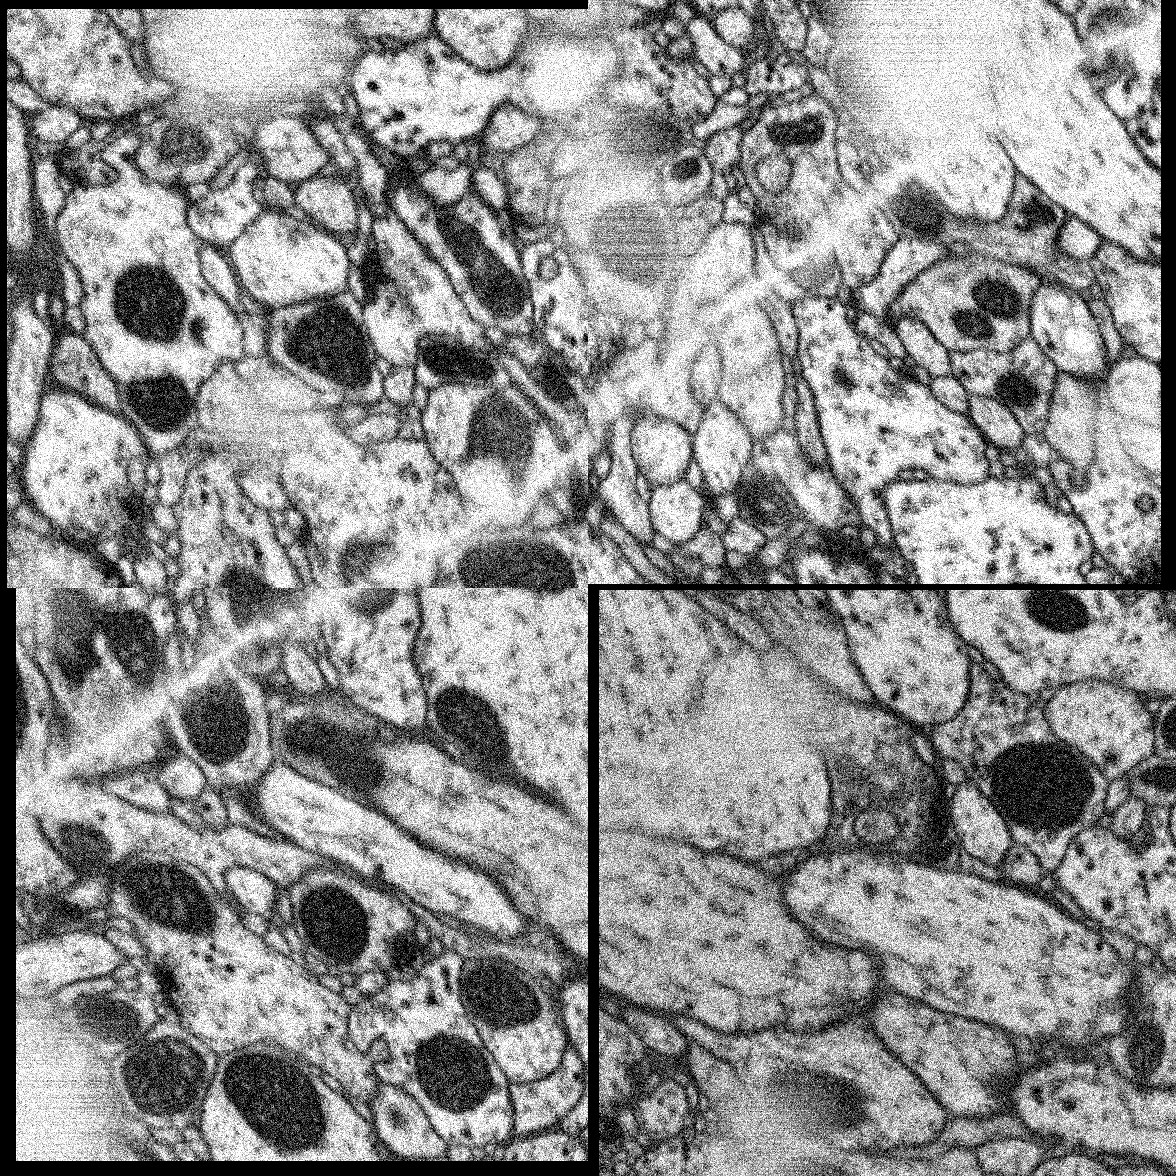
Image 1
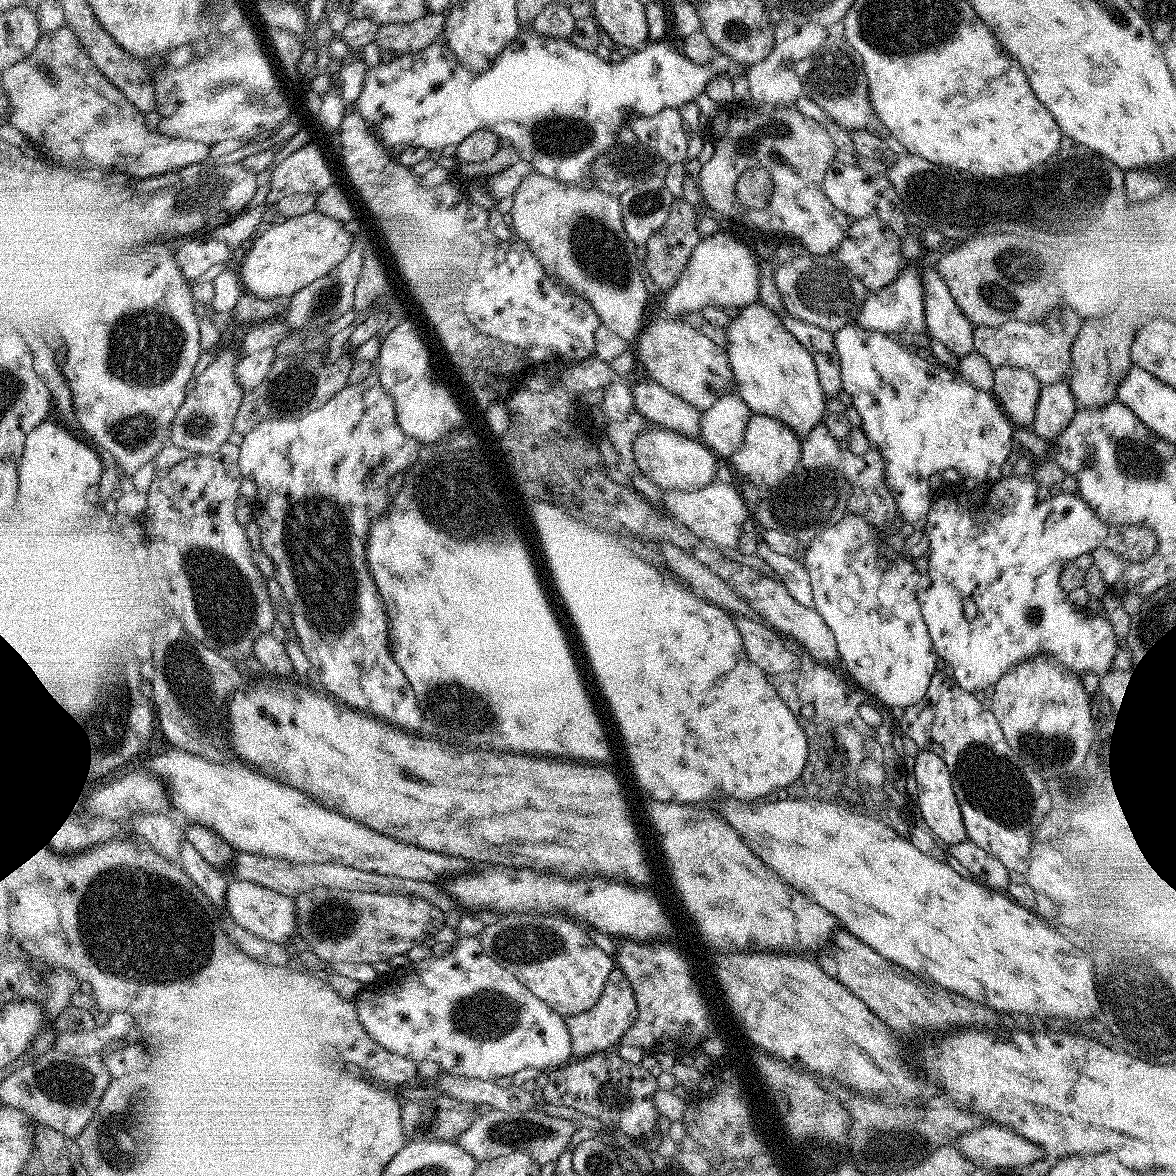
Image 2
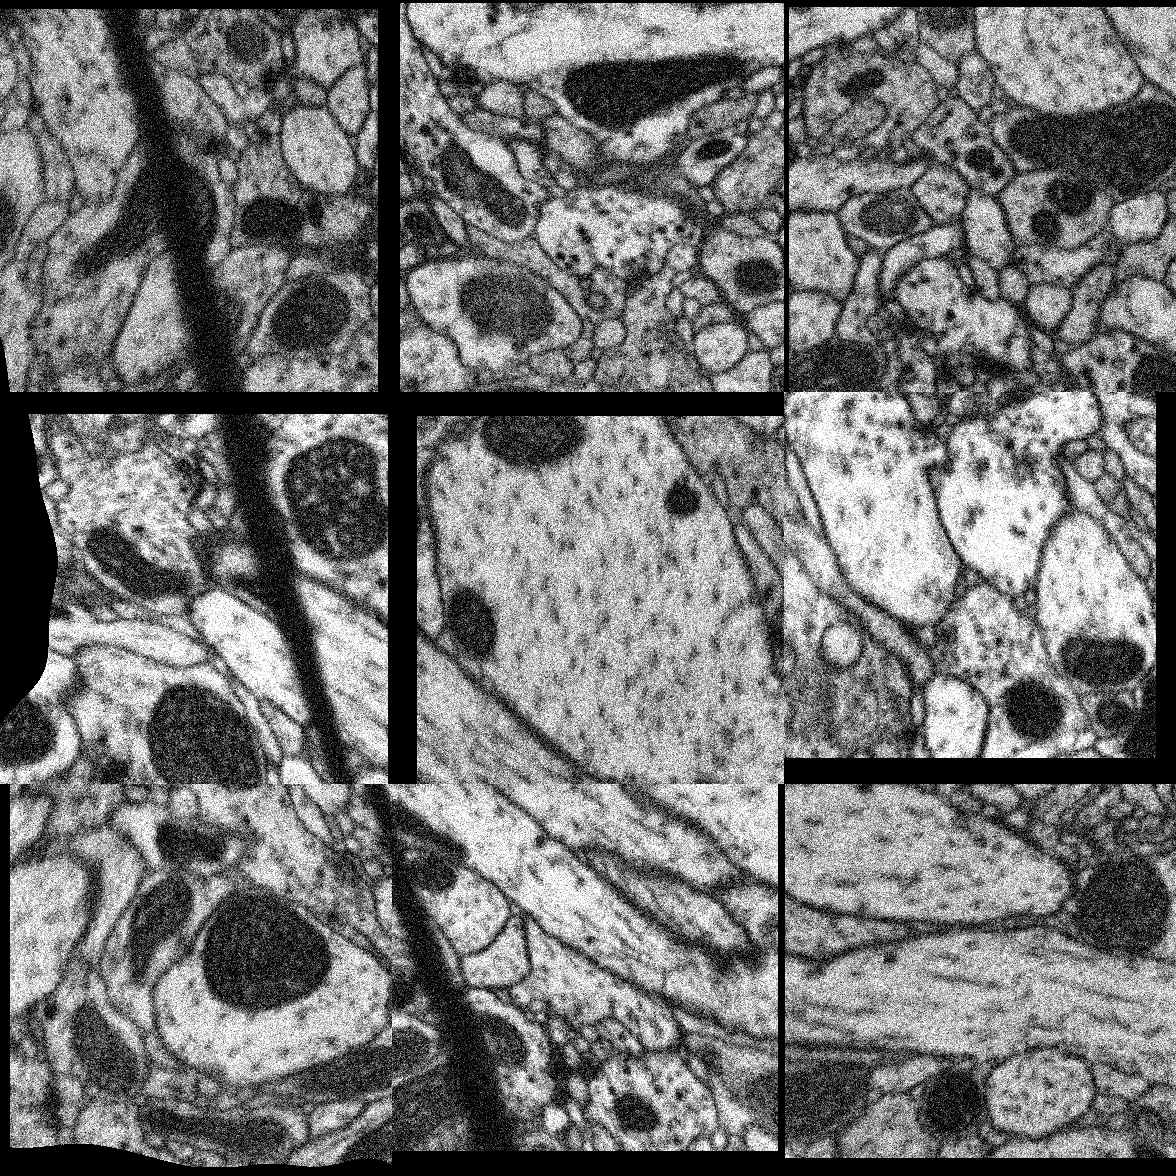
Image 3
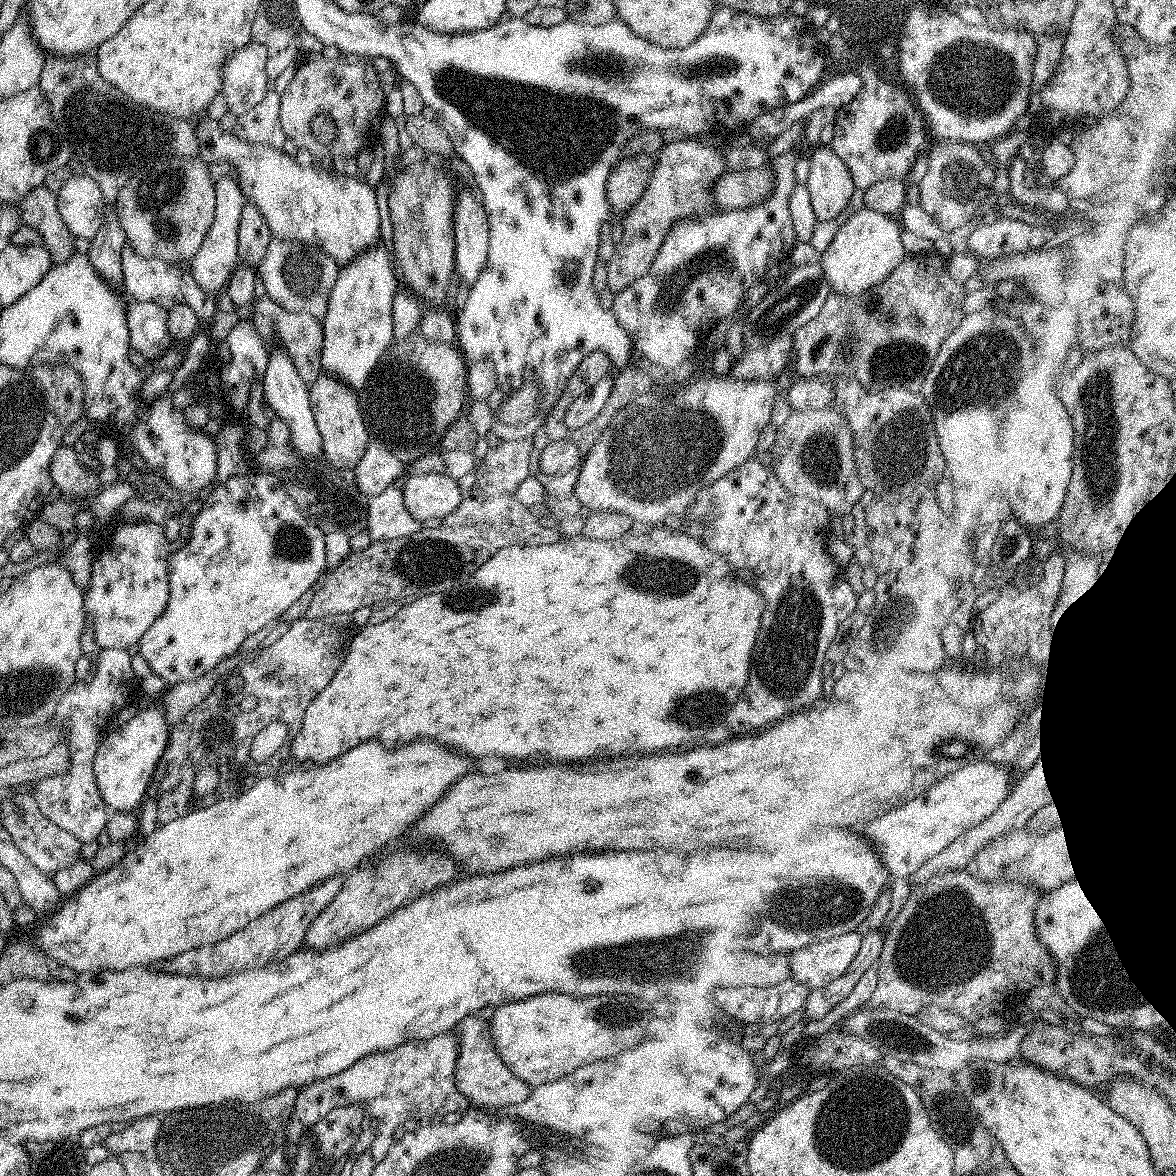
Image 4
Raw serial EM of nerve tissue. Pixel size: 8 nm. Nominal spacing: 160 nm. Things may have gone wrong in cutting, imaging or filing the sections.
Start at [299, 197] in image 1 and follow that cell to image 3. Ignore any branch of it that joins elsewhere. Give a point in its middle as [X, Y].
[347, 105]

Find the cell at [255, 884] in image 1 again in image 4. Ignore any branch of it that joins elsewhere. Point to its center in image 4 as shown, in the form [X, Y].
[820, 964]

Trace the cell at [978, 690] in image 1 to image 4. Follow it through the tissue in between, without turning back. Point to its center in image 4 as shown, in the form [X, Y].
[90, 713]

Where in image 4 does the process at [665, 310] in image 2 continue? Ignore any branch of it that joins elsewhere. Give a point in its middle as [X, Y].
[286, 201]

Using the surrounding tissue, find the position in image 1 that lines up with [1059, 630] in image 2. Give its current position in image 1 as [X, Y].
[1109, 634]

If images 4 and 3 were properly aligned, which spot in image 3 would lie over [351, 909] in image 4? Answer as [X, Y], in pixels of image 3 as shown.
[660, 878]

